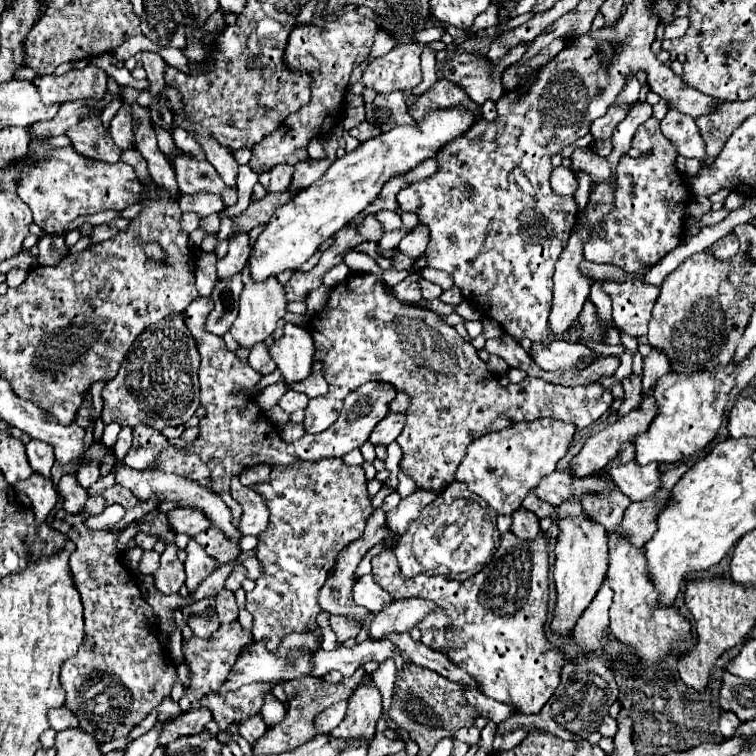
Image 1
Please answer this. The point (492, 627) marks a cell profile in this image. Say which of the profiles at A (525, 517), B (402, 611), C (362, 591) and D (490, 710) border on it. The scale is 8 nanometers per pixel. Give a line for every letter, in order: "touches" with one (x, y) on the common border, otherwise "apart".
A: touches (525, 540)
B: touches (423, 598)
C: touches (382, 586)
D: touches (496, 699)

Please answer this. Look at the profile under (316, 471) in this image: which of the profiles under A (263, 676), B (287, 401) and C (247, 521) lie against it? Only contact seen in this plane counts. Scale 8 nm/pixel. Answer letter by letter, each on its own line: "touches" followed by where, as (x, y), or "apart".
A: touches (282, 638)
B: apart
C: touches (266, 505)

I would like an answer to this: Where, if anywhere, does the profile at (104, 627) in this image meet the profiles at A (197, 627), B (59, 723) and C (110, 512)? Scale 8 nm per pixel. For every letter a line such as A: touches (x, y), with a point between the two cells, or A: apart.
A: apart
B: touches (73, 714)
C: touches (94, 515)

